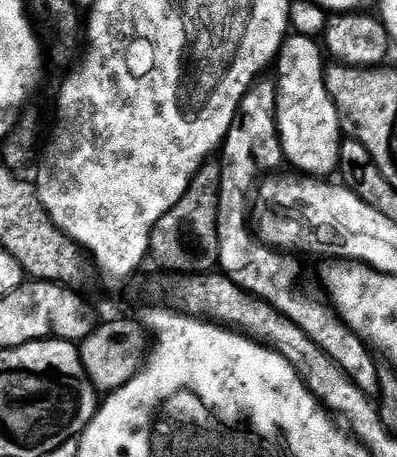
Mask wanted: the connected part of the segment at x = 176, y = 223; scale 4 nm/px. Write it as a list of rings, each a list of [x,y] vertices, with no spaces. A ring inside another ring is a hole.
[[[206,162],[192,179],[194,188],[208,188],[204,196],[196,196],[196,192],[187,192],[188,200],[196,200],[196,204],[184,204],[179,200],[171,210],[167,211],[155,224],[151,232],[149,244],[149,261],[166,270],[174,270],[179,275],[204,274],[213,271],[219,263],[220,239],[217,237],[217,218],[220,213],[220,190],[224,184],[221,167],[213,162]],[[208,196],[212,197],[212,208],[204,208],[208,204]]]

